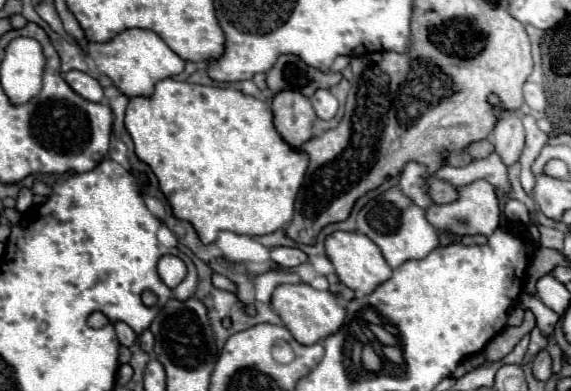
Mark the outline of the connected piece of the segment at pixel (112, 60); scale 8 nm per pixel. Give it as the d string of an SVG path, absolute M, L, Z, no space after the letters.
M127 29L109 43L91 43L87 55L95 61L97 69L113 81L113 87L127 97L149 97L157 81L179 75L185 67L185 61L173 53L157 33L145 29Z

